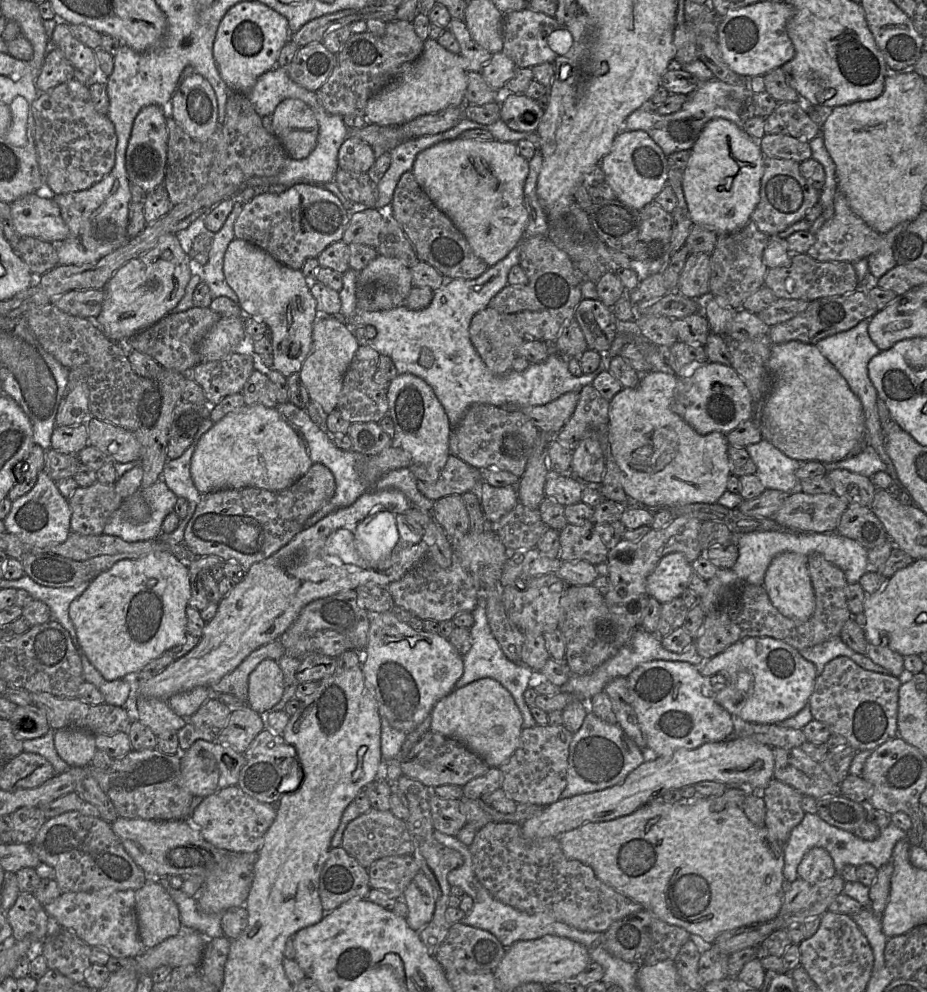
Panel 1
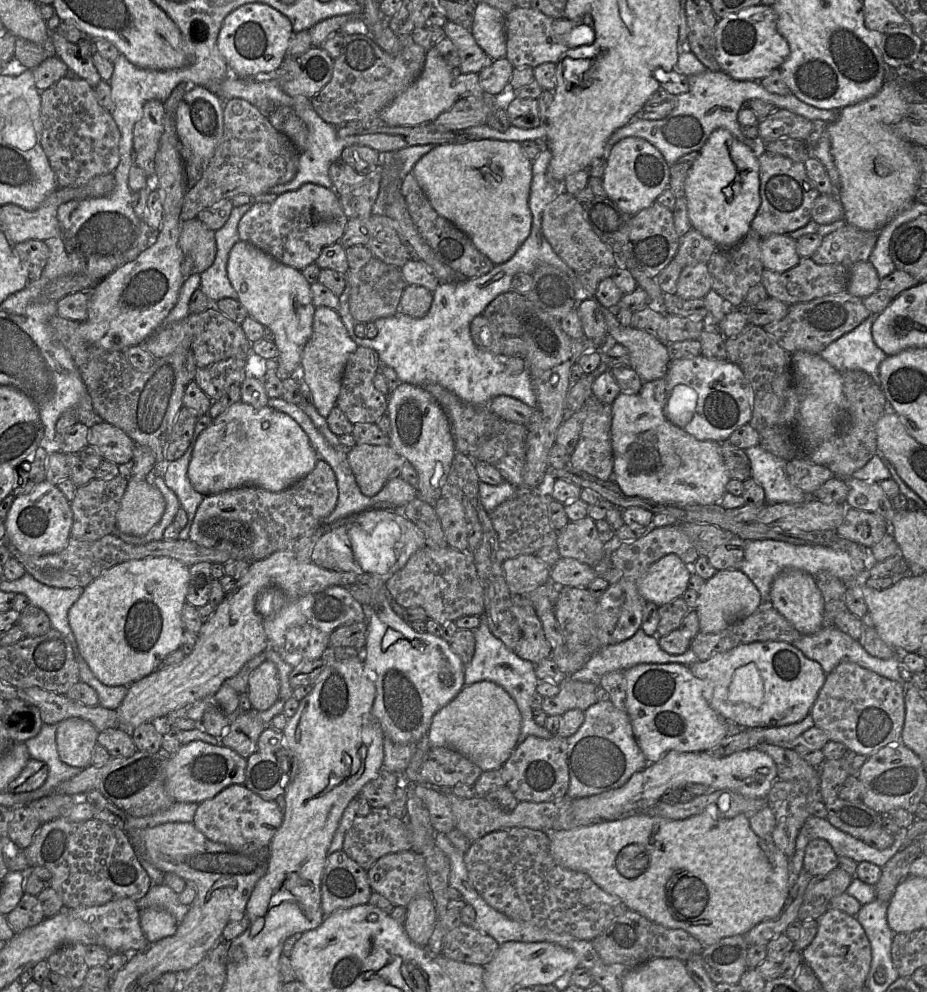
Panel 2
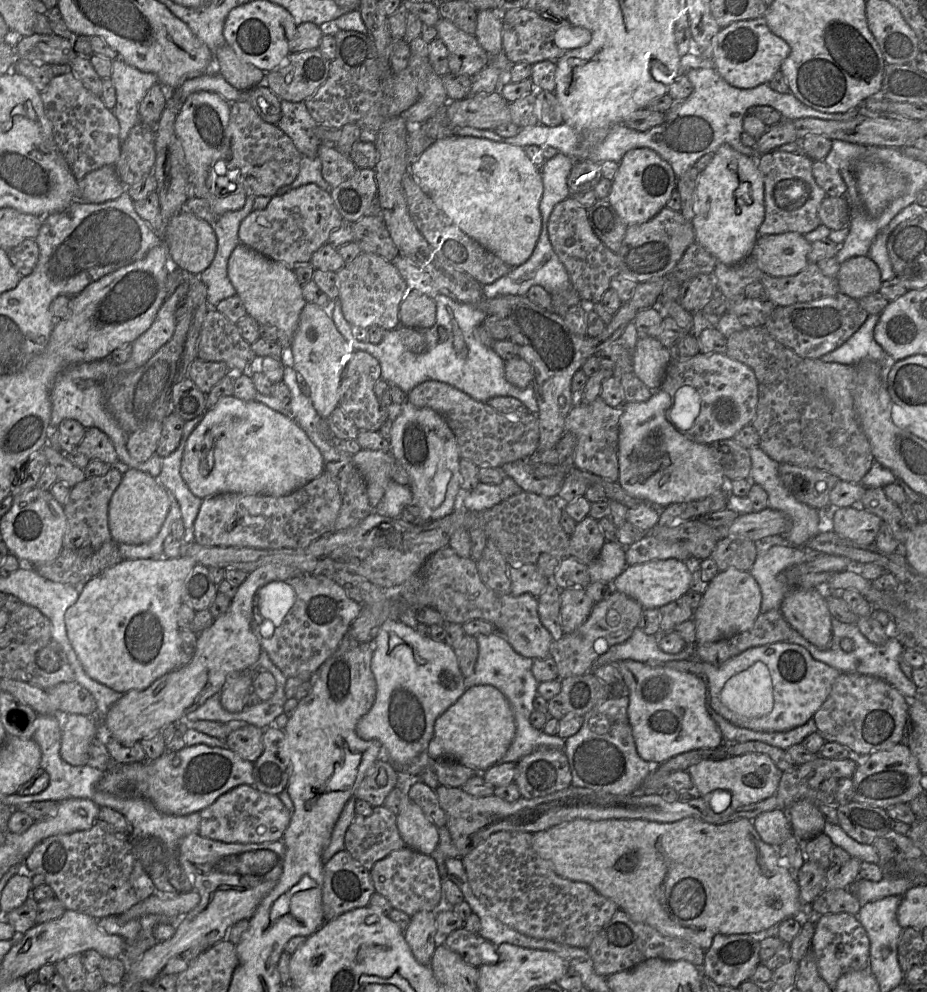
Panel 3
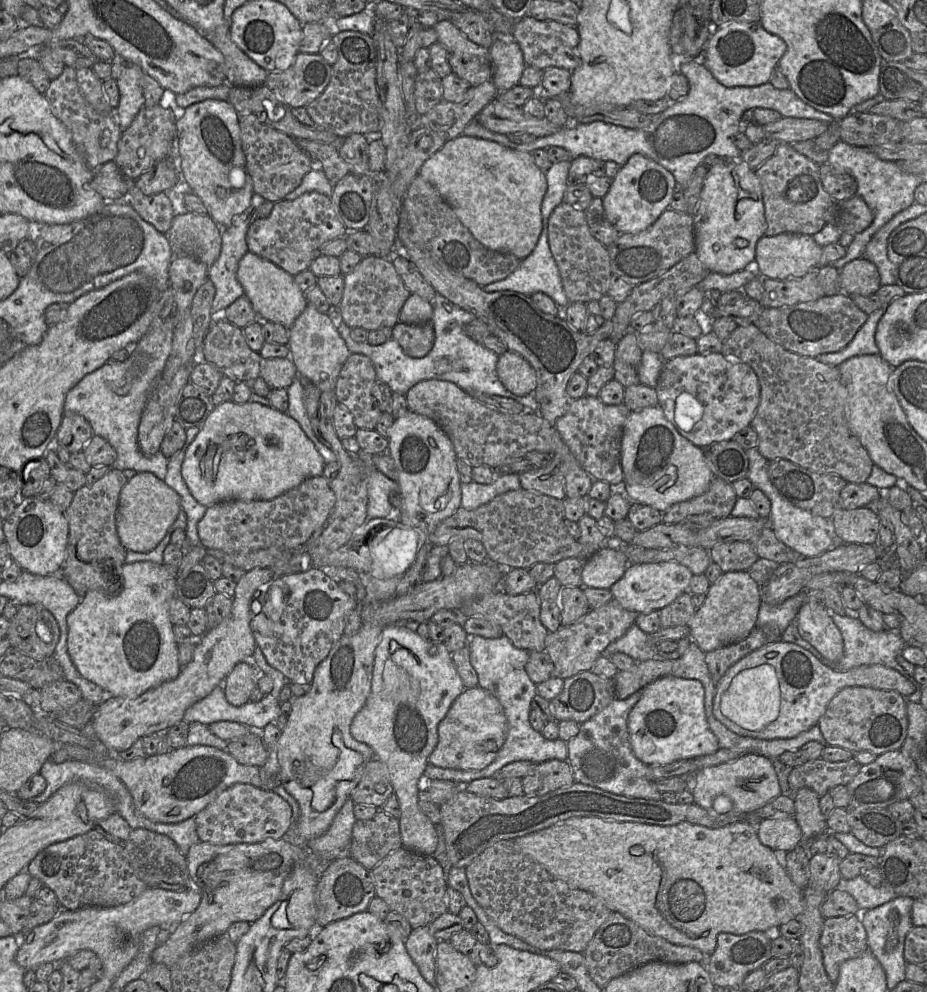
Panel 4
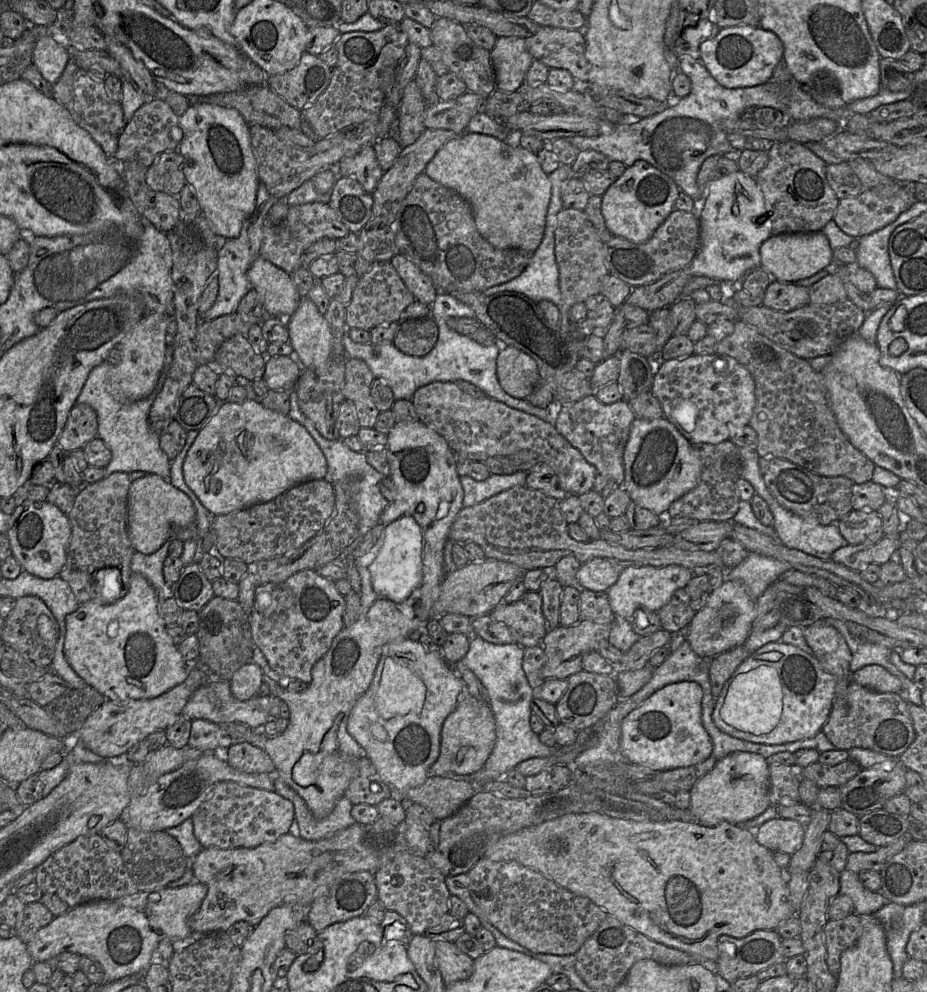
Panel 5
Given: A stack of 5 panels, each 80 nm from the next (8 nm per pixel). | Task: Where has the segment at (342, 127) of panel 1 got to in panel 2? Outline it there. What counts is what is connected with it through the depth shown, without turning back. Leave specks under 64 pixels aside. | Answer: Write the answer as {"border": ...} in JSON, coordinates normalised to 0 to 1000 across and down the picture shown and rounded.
{"border":[[[324,96],[317,97],[317,103],[318,105],[314,109],[332,128],[332,148],[329,152],[324,153],[321,172],[318,178],[307,185],[302,185],[290,191],[290,194],[296,195],[298,198],[306,194],[319,192],[330,184],[338,184],[358,191],[359,185],[355,177],[355,169],[360,162],[368,158],[371,150],[370,143],[364,137],[362,127],[351,123],[332,102],[324,102]]]}

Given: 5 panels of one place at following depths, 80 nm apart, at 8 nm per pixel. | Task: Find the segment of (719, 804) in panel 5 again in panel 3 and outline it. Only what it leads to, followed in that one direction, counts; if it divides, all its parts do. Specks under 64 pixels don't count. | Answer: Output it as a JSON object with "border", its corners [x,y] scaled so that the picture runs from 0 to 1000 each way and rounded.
{"border":[[[808,759],[779,766],[759,766],[741,775],[756,803],[769,797],[784,797],[800,811],[813,810],[837,801],[844,777],[825,760]]]}

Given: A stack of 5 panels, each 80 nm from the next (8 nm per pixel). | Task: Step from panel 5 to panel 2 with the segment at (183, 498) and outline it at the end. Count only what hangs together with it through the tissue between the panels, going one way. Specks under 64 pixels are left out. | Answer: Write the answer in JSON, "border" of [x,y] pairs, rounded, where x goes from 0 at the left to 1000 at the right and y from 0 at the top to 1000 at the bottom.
{"border":[[[161,479],[157,483],[152,484],[139,482],[136,495],[125,518],[125,534],[137,539],[155,540],[173,526],[178,510],[178,503],[175,497],[163,487]]]}

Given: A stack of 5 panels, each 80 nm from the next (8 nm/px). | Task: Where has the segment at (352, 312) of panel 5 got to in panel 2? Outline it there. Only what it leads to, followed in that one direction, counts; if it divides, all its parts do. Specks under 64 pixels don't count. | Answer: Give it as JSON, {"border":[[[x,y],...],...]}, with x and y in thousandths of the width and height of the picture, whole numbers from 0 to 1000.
{"border":[[[402,259],[396,267],[388,271],[376,270],[371,280],[378,292],[378,317],[384,325],[403,326],[407,322],[423,320],[430,315],[433,298],[440,286],[429,269]]]}

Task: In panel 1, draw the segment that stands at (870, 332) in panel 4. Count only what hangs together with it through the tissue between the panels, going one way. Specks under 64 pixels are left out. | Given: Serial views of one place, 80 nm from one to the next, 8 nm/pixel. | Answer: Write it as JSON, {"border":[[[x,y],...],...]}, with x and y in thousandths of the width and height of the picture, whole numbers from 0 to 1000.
{"border":[[[940,321],[932,322],[917,333],[891,340],[879,347],[886,357],[912,381],[918,393],[929,404],[933,423],[934,419],[940,419],[941,409],[946,408],[947,404],[946,394],[936,379],[936,366],[943,359],[950,355],[936,337],[939,324]]]}

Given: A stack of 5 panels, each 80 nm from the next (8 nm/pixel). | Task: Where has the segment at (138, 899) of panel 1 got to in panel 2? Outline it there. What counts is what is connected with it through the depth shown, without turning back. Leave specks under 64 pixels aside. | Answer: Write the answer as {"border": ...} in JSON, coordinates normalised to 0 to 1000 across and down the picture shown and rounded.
{"border":[[[170,914],[151,917],[150,926],[152,936],[162,952],[187,944],[191,939],[192,930],[189,925]]]}

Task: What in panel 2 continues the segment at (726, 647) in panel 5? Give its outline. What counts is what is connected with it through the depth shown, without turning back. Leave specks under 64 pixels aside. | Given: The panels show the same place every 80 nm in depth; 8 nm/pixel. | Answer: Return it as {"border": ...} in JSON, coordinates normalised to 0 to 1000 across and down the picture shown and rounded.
{"border":[[[775,575],[770,581],[762,585],[759,593],[754,597],[751,617],[754,623],[755,637],[775,638],[809,621],[820,608],[821,602],[818,594],[800,576]]]}

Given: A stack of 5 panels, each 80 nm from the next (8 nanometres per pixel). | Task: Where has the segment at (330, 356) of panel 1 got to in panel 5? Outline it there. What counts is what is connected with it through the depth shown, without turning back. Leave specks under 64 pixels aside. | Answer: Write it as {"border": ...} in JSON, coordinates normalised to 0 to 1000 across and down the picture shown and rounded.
{"border":[[[330,298],[320,311],[309,321],[312,345],[317,355],[312,358],[326,371],[350,373],[358,355],[358,336],[354,325],[341,307]]]}

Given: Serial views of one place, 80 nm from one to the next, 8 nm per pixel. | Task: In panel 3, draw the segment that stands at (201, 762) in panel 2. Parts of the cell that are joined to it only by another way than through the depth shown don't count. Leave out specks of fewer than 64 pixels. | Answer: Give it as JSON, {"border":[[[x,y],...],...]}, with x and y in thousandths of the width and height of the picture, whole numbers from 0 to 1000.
{"border":[[[221,750],[198,752],[191,757],[179,757],[159,769],[157,802],[175,820],[197,823],[217,818],[244,797],[260,791],[272,791],[273,769],[260,764],[245,753]]]}

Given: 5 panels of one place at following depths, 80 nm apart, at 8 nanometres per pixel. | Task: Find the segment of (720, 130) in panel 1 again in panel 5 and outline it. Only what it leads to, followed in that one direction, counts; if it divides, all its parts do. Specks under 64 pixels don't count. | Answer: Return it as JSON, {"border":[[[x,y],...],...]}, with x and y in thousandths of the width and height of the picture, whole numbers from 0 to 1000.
{"border":[[[796,171],[767,181],[753,221],[754,250],[742,267],[743,276],[746,279],[763,278],[789,283],[793,292],[799,291],[802,280],[811,272],[821,269],[820,248],[833,238],[823,196],[816,180]]]}

